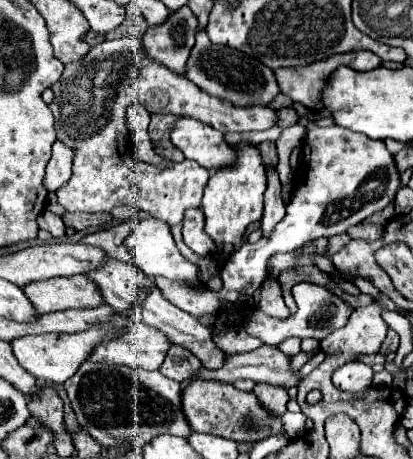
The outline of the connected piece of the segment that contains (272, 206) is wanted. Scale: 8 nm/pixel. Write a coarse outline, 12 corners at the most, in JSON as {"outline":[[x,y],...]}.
{"outline":[[268,168],[264,214],[260,220],[264,236],[286,214],[280,196],[276,168]]}

